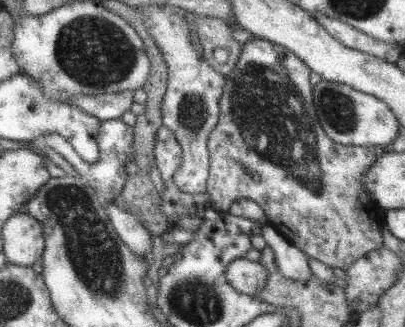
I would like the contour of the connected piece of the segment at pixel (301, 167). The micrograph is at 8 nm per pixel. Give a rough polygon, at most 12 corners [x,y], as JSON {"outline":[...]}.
{"outline":[[253,35],[206,139],[209,208],[306,257],[383,246],[379,151],[324,134],[310,71]]}

